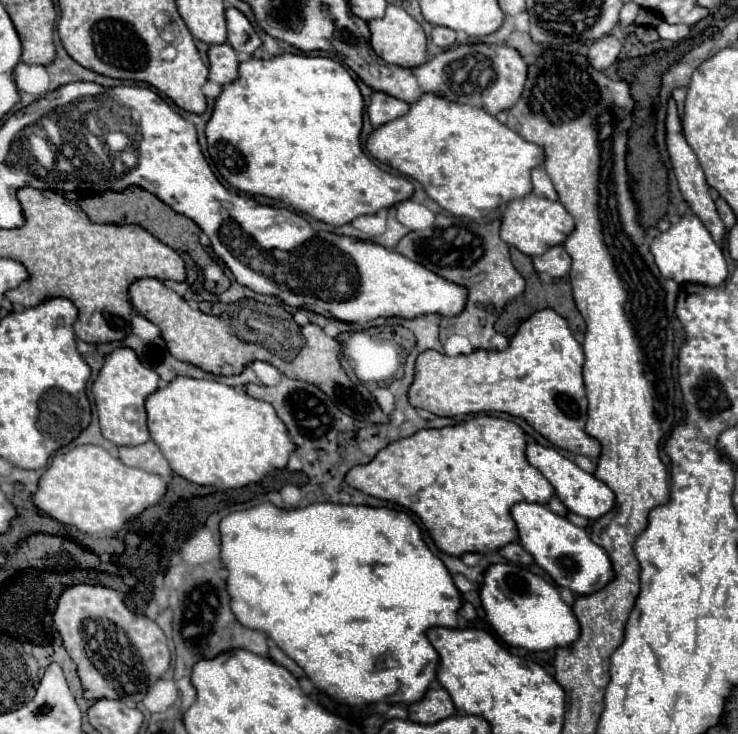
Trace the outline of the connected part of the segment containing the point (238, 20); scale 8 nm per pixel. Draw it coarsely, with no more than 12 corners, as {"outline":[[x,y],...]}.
{"outline":[[229,8],[227,44],[253,54],[261,46],[249,20]]}

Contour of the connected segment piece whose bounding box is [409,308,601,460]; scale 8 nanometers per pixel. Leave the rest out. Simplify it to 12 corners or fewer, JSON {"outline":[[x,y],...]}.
{"outline":[[547,308],[503,352],[417,358],[409,402],[519,416],[597,460],[583,348]]}

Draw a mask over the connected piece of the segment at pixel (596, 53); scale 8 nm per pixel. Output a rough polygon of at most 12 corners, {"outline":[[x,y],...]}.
{"outline":[[615,36],[593,42],[587,58],[605,70],[617,62],[621,42]]}

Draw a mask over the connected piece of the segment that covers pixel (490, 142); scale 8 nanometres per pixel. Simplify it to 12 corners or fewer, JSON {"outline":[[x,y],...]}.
{"outline":[[423,94],[367,150],[453,216],[545,162],[481,108]]}

